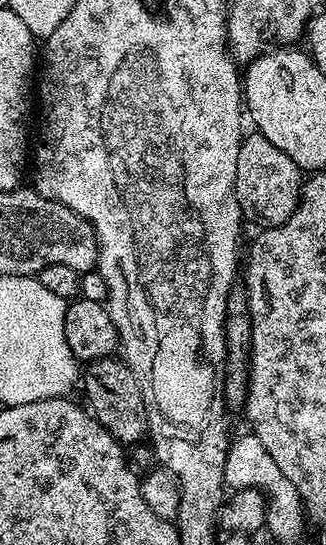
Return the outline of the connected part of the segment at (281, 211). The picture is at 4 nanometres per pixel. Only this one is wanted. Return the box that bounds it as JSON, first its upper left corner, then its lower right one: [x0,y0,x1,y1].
[234,133,303,227]

